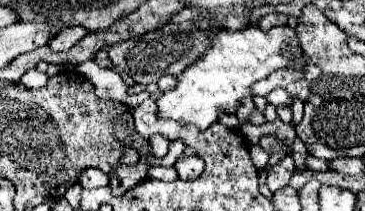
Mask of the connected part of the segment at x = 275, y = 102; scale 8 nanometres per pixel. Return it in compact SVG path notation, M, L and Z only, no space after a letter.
M278 88L278 90L272 90L268 96L266 96L266 100L272 104L272 106L276 106L276 108L290 108L292 106L292 96L286 92L286 90L282 90L282 88Z

